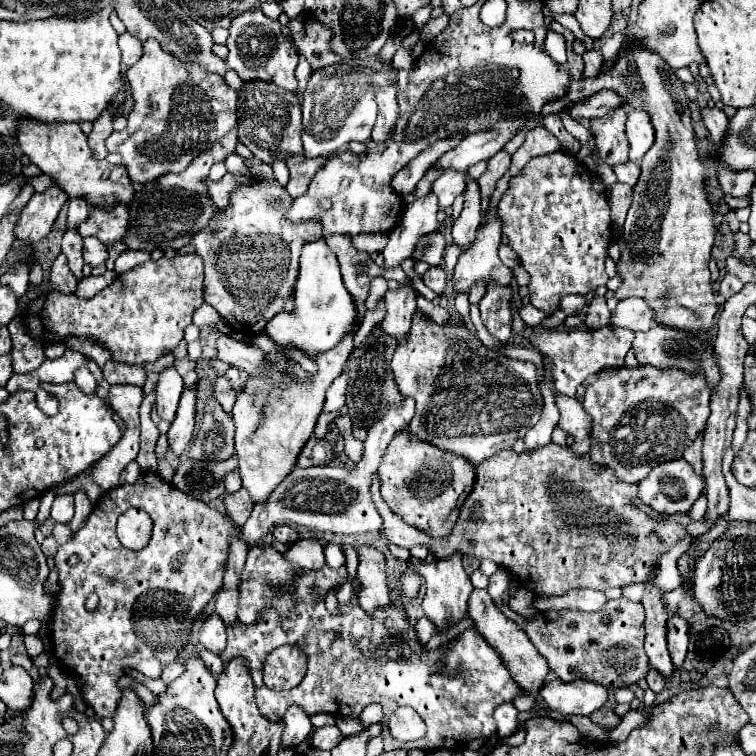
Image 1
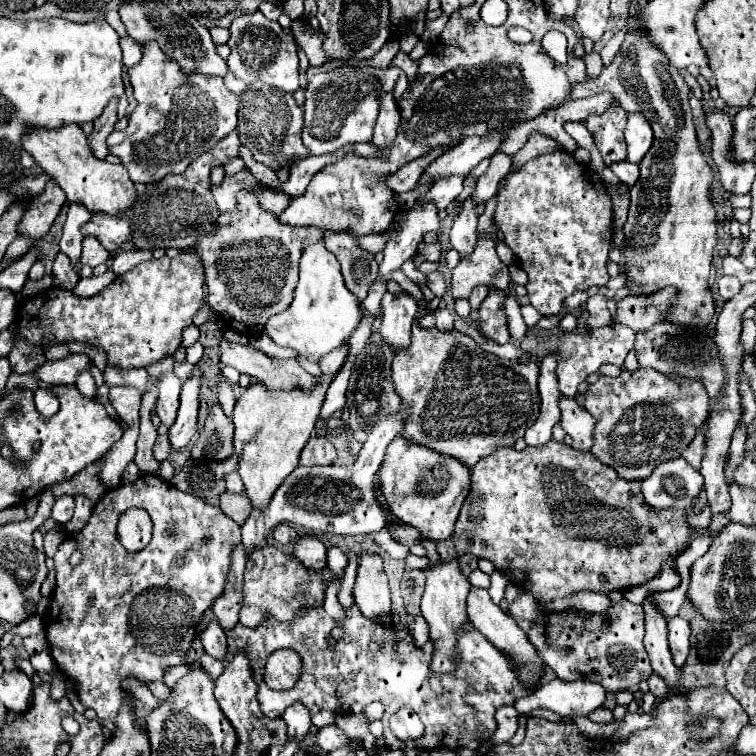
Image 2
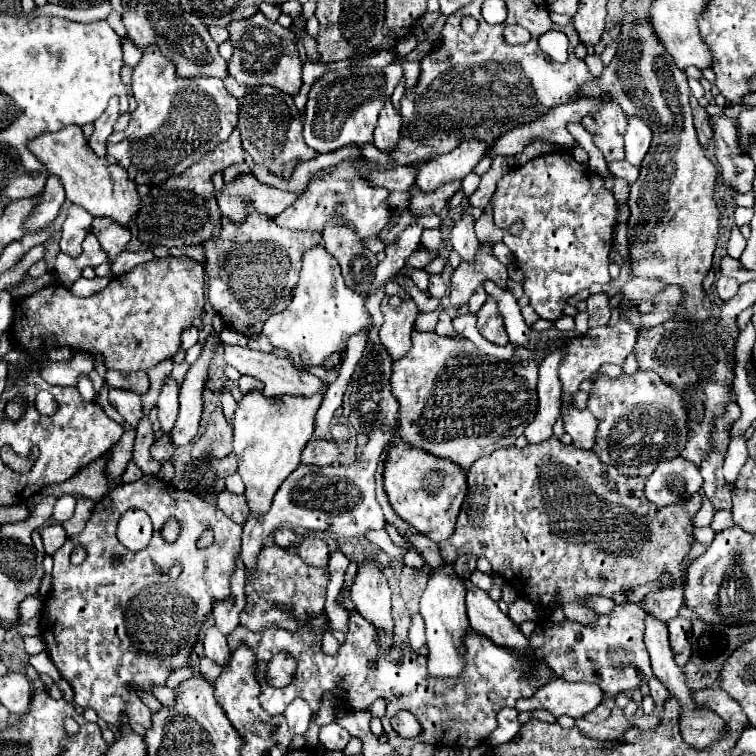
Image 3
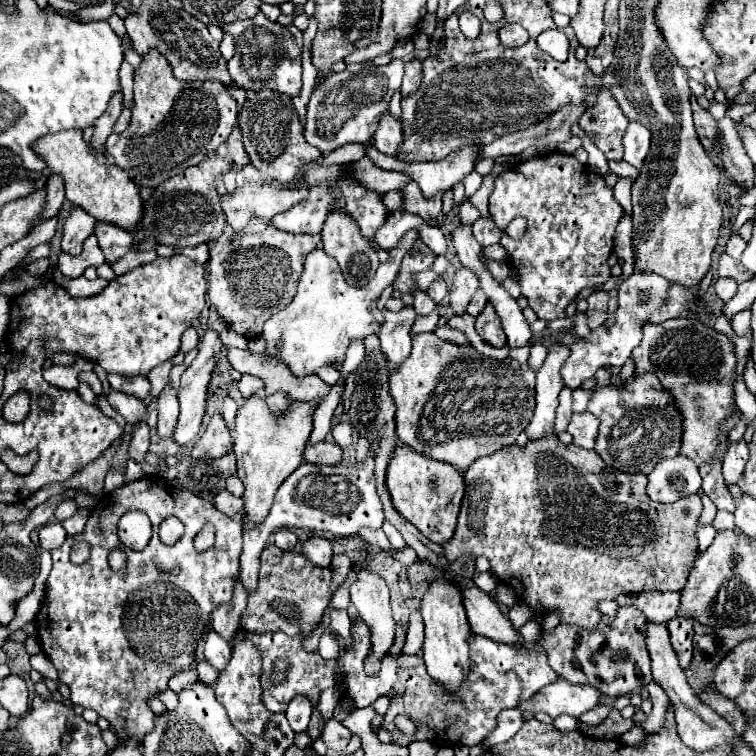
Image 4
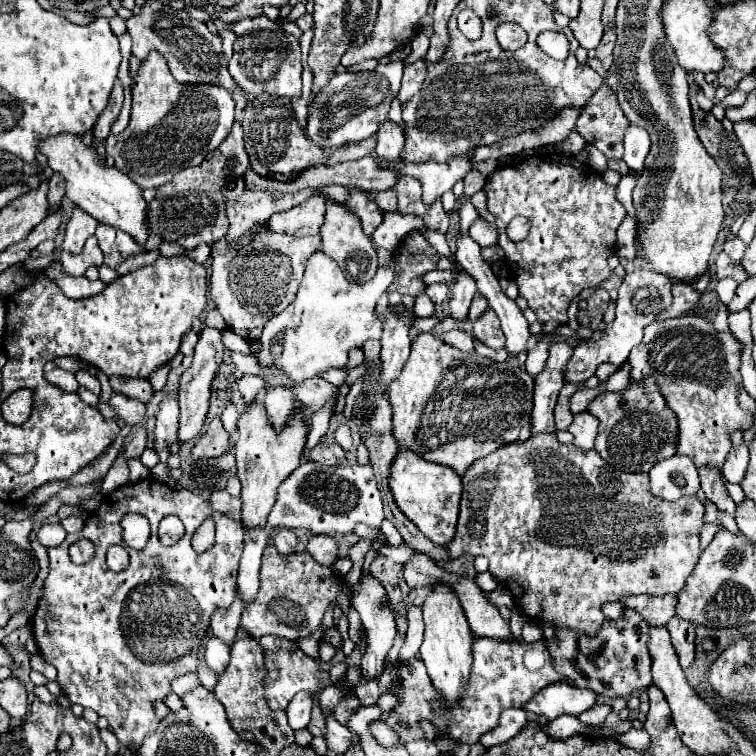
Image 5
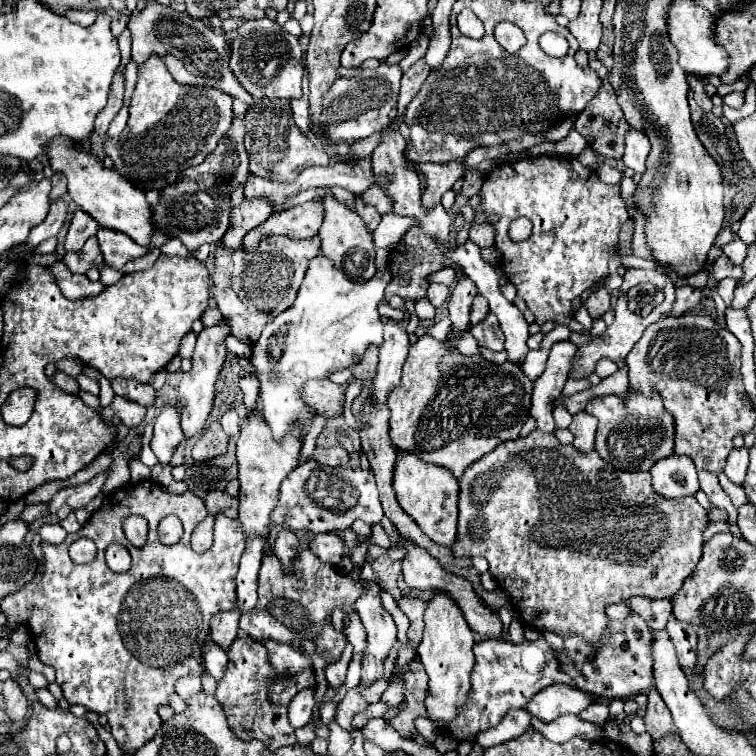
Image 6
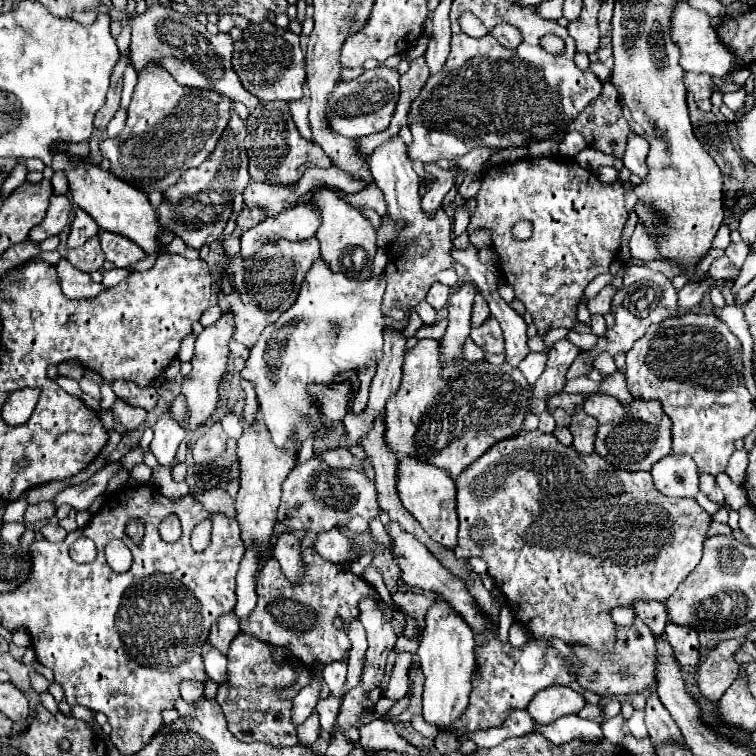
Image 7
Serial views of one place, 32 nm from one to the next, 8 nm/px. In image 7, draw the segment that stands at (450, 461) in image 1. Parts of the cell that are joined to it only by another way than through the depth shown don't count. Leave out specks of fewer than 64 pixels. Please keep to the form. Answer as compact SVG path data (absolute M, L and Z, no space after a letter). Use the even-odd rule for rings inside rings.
M402 456L398 462L396 490L402 506L420 522L424 532L446 548L456 546L458 534L458 516L456 516L456 484L454 478L432 464L424 464L414 456Z

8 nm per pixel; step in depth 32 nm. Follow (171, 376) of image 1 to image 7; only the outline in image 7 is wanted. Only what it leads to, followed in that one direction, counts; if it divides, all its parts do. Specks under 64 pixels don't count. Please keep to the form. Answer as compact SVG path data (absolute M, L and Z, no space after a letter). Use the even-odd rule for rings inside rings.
M164 410L164 414L160 414L160 418L154 424L154 440L150 444L150 450L162 466L168 466L174 462L176 448L184 438L186 438L184 428L170 414L170 410Z

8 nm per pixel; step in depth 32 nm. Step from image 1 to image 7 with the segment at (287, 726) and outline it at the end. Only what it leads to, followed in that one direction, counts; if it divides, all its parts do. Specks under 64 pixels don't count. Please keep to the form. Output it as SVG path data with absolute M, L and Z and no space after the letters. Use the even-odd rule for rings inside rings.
M312 678L308 688L302 688L296 694L296 698L292 700L292 724L300 726L314 712L318 702L318 692L320 692L320 684L316 678Z

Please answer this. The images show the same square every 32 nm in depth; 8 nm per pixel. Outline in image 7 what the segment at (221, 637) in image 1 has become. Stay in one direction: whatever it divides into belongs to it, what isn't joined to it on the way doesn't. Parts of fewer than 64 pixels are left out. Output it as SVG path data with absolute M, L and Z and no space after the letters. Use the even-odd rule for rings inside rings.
M208 648L204 652L204 666L206 666L206 674L214 682L218 682L218 684L224 682L224 676L226 676L226 656L220 650Z

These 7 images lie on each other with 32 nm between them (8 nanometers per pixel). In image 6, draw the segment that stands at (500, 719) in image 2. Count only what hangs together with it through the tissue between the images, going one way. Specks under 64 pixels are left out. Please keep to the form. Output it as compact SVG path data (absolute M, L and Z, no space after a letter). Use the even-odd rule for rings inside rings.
M508 710L502 716L502 722L496 728L490 728L488 732L480 732L476 736L476 742L484 748L490 748L520 736L524 728L530 728L530 714L526 710Z

